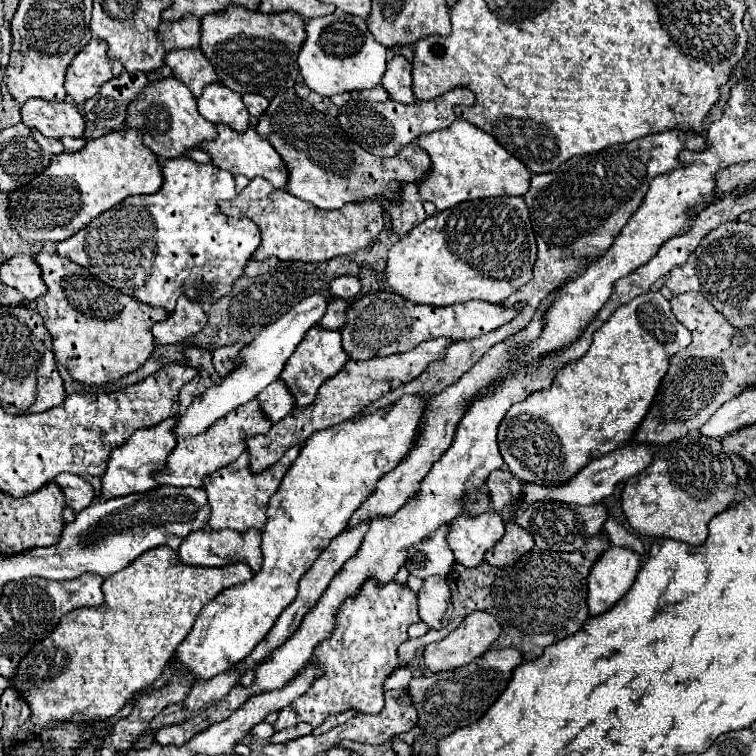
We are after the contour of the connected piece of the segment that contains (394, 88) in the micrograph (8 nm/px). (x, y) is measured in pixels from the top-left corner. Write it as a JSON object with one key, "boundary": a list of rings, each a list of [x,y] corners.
{"boundary":[[[402,55],[390,57],[382,87],[390,93],[390,99],[406,105],[414,103],[416,97],[412,93],[412,63],[406,61]]]}

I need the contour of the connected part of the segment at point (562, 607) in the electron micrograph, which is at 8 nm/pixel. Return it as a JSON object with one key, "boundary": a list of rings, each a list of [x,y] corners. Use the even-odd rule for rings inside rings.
{"boundary":[[[600,533],[588,539],[588,543],[580,551],[572,553],[530,551],[518,563],[504,569],[490,567],[488,563],[480,563],[474,569],[454,565],[452,571],[448,573],[454,605],[454,613],[450,615],[448,625],[440,631],[428,631],[424,637],[408,639],[406,643],[402,643],[398,651],[400,665],[406,667],[414,657],[414,651],[418,651],[420,647],[450,635],[452,629],[456,629],[464,621],[464,617],[472,611],[486,611],[498,619],[502,633],[494,647],[516,647],[524,653],[526,661],[538,659],[548,645],[554,645],[566,639],[568,635],[574,635],[586,623],[588,619],[586,579],[592,565],[608,547],[610,547],[608,535]]]}

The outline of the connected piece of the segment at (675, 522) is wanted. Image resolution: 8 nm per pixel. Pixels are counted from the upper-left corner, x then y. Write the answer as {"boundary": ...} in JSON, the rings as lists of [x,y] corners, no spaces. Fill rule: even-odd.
{"boundary":[[[692,431],[678,441],[660,447],[652,463],[624,485],[620,501],[630,527],[636,529],[640,535],[678,539],[688,545],[702,545],[708,537],[710,519],[732,505],[736,483],[738,477],[732,471],[732,459],[722,453],[722,443],[718,439],[704,439],[696,431]]]}

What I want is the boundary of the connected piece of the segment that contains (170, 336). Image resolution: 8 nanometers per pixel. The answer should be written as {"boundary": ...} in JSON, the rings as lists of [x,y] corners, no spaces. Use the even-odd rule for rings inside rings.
{"boundary":[[[180,297],[174,313],[166,321],[156,323],[152,327],[152,333],[160,345],[170,345],[170,343],[180,343],[188,337],[194,337],[196,333],[202,331],[206,323],[208,323],[208,317],[202,311],[202,307],[198,303],[192,303]]]}

